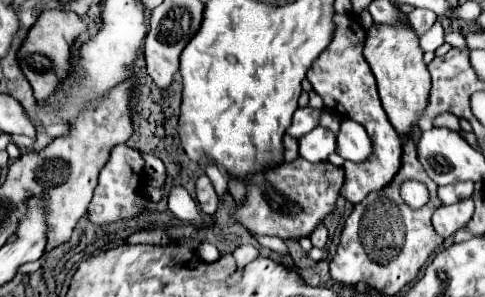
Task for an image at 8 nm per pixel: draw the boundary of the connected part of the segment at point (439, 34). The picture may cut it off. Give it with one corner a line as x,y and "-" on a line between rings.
440,21
424,37
420,37
420,49
422,51
436,51
442,43
444,43
444,29
442,29

